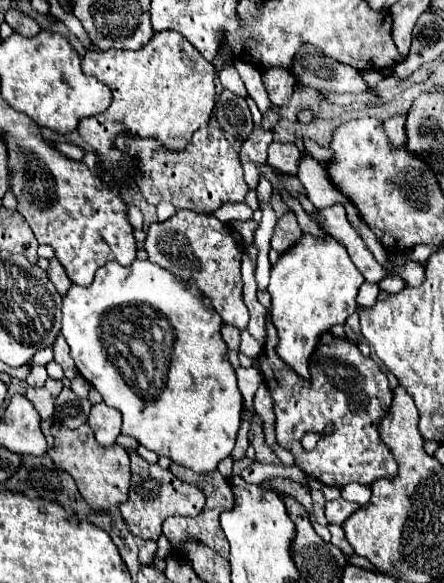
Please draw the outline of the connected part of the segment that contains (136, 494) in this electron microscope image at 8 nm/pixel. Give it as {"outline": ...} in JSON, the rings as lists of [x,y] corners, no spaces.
{"outline":[[[128,450],[130,456],[130,468],[132,468],[132,484],[130,484],[130,496],[128,502],[120,506],[122,518],[132,534],[136,534],[142,540],[158,540],[162,534],[162,522],[168,516],[196,516],[200,514],[204,506],[204,494],[194,486],[180,482],[170,470],[160,468],[158,464],[146,462],[138,452]]]}

